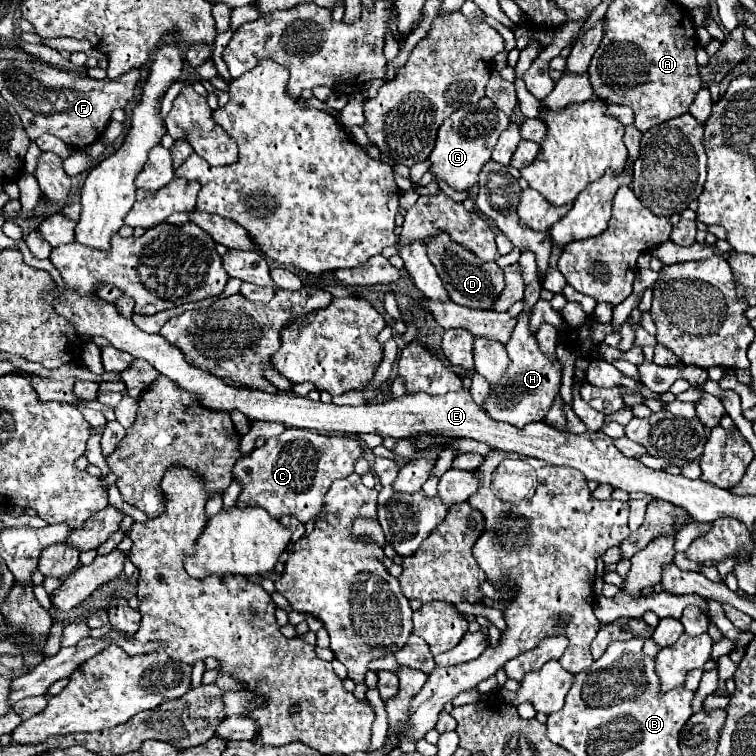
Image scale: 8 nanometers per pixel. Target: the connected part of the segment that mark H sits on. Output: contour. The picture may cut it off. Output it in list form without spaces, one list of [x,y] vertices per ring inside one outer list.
[[[532,253],[520,255],[520,267],[526,281],[526,293],[522,299],[524,309],[518,315],[518,323],[512,331],[512,337],[504,345],[510,359],[508,373],[504,373],[504,381],[500,381],[500,385],[490,389],[490,393],[484,397],[484,403],[482,403],[482,409],[488,413],[488,417],[494,417],[496,421],[506,421],[508,425],[516,425],[518,429],[522,429],[532,421],[544,421],[562,385],[562,363],[556,357],[544,357],[544,353],[540,353],[534,333],[528,329],[528,315],[532,315],[532,309],[540,299],[540,291],[542,291],[534,255]]]

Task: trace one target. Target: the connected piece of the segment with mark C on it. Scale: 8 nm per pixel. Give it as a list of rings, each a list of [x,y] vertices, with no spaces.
[[[286,429],[234,465],[236,481],[244,485],[236,505],[260,505],[272,513],[274,519],[294,515],[306,523],[324,511],[322,501],[332,481],[348,477],[360,457],[362,445],[356,439],[312,433],[310,429]]]

